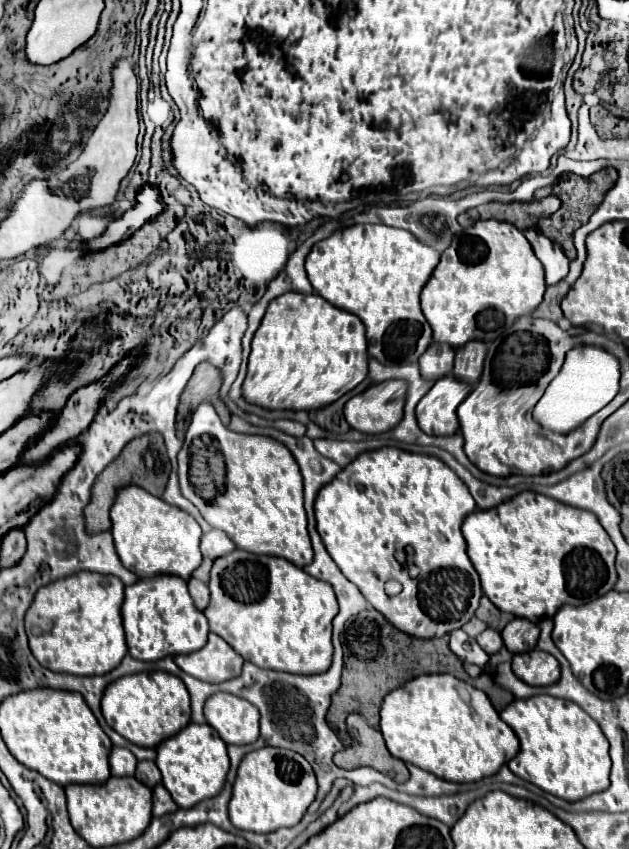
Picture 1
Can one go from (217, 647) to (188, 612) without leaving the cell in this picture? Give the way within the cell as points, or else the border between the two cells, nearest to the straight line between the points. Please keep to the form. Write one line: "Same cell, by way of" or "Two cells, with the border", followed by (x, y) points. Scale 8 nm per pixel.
Two cells, with the border (173, 657), (174, 655), (190, 654), (191, 652), (196, 652), (197, 650), (200, 650), (208, 642), (208, 635), (210, 633)

